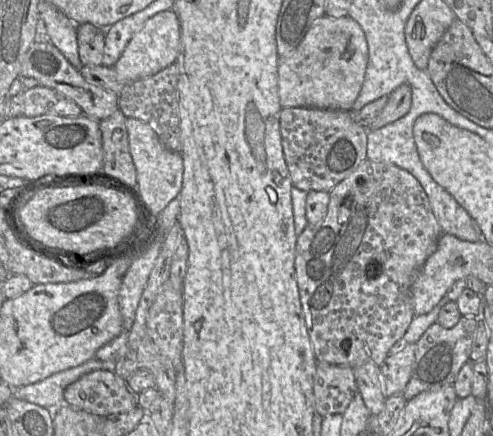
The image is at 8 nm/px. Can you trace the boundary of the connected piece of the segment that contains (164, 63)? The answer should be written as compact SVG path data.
M171 9L157 13L132 37L114 65L117 79L124 84L129 84L157 74L177 61L181 44L181 25L175 11Z

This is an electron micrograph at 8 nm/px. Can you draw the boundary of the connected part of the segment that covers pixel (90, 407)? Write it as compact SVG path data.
M94 370L64 389L66 404L86 412L108 417L137 406L137 395L126 381L111 370Z

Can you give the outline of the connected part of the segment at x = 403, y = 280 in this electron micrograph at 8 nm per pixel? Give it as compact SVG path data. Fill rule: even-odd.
M365 159L355 171L338 183L330 192L328 211L324 220L318 224L307 224L300 236L297 237L295 250L295 271L299 289L302 312L305 325L310 337L313 353L317 362L327 362L332 365L349 366L372 362L380 366L388 356L389 349L401 339L415 316L411 285L415 280L417 270L437 248L438 240L443 231L436 220L428 197L418 180L405 169L391 163L373 162Z

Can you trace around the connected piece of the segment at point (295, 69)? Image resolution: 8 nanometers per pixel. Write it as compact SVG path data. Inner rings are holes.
M349 16L316 20L291 53L279 59L278 95L282 108L350 111L361 90L368 45L360 25Z

